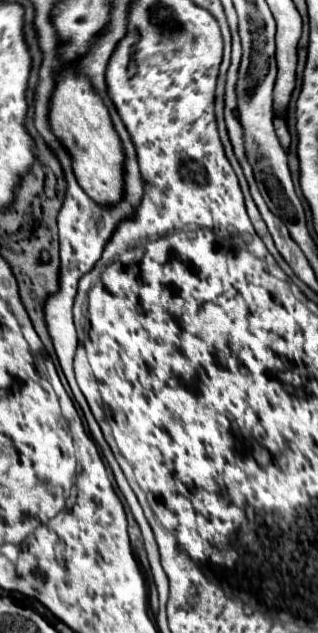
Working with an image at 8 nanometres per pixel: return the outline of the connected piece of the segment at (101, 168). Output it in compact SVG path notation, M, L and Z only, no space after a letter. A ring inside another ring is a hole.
M63 72L51 102L51 126L73 156L75 176L81 188L99 204L115 204L123 194L123 146L111 124L109 112L87 78Z

